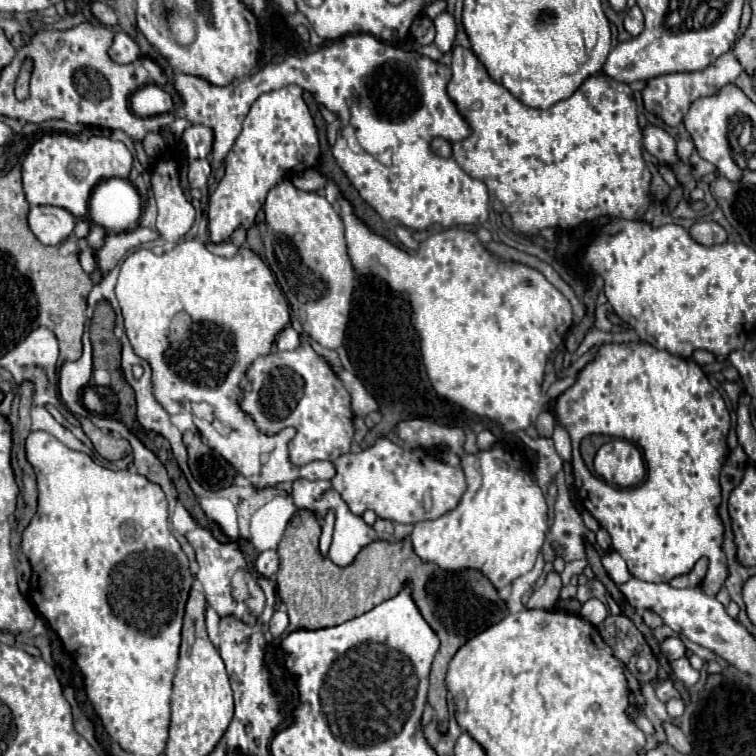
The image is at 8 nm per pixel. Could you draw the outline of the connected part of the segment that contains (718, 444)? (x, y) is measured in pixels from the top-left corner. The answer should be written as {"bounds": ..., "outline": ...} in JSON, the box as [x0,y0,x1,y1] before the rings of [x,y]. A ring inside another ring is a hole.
{"bounds":[554,342,730,596],"outline":[[[620,342],[620,344],[602,344],[596,352],[594,352],[594,358],[578,372],[578,378],[576,382],[564,392],[558,396],[556,400],[556,406],[554,406],[554,420],[556,424],[564,426],[566,432],[570,434],[570,440],[572,440],[572,468],[574,468],[574,484],[576,484],[576,490],[578,490],[578,498],[580,502],[584,504],[584,508],[600,522],[600,526],[604,526],[612,538],[612,548],[626,560],[628,564],[628,570],[634,578],[638,580],[644,580],[644,582],[670,582],[672,578],[676,576],[682,576],[682,574],[688,574],[694,564],[706,556],[710,558],[710,566],[708,566],[708,572],[706,572],[706,578],[704,578],[704,592],[708,592],[710,596],[716,596],[716,592],[720,590],[720,586],[724,584],[726,576],[728,576],[728,568],[726,568],[726,556],[722,552],[722,536],[724,536],[724,526],[718,518],[718,506],[720,506],[720,484],[718,484],[718,476],[720,476],[720,468],[724,464],[724,456],[726,456],[726,434],[728,434],[728,428],[730,428],[730,414],[726,410],[726,404],[722,400],[722,396],[718,394],[718,390],[708,382],[706,374],[702,372],[702,368],[694,362],[694,360],[686,360],[686,358],[678,358],[678,356],[672,356],[668,352],[660,352],[656,348],[652,348],[648,342]],[[588,434],[608,434],[608,436],[618,436],[618,438],[624,438],[624,440],[630,440],[634,444],[638,444],[638,448],[642,450],[644,458],[646,458],[646,466],[648,466],[648,476],[646,480],[640,484],[640,486],[634,486],[634,488],[626,488],[626,490],[620,490],[620,488],[614,488],[610,486],[608,482],[604,482],[602,478],[594,476],[588,466],[584,464],[582,456],[580,456],[580,440]]]}

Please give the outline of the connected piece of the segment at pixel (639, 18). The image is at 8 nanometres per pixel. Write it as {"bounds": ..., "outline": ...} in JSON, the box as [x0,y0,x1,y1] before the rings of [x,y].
{"bounds":[624,6,644,36],"outline":[[[632,6],[632,8],[626,12],[624,28],[626,28],[632,36],[638,36],[638,34],[644,30],[644,16],[642,16],[642,12],[640,12],[638,6]]]}

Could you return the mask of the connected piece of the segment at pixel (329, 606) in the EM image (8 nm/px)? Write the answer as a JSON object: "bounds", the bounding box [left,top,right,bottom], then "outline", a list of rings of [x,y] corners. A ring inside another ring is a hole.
{"bounds":[276,512,506,734],"outline":[[[296,512],[294,518],[290,520],[286,532],[284,532],[284,538],[278,544],[280,568],[278,568],[278,574],[276,574],[276,588],[278,588],[280,600],[286,602],[286,608],[288,608],[288,616],[290,616],[288,634],[292,630],[320,630],[324,626],[338,626],[340,622],[352,620],[360,614],[366,614],[368,610],[372,610],[372,606],[378,606],[380,602],[384,602],[388,598],[394,598],[400,592],[400,586],[404,586],[404,582],[408,582],[412,586],[412,600],[416,602],[422,618],[432,626],[432,630],[440,638],[440,650],[438,650],[438,654],[432,662],[432,672],[430,672],[428,704],[436,712],[438,730],[442,734],[446,734],[448,732],[448,708],[446,708],[444,676],[446,676],[446,670],[448,670],[448,662],[452,660],[456,650],[460,646],[464,646],[464,642],[468,642],[474,634],[490,628],[492,624],[500,622],[506,616],[506,604],[500,598],[498,590],[488,582],[488,578],[484,578],[482,574],[474,572],[474,570],[454,574],[454,572],[440,570],[434,564],[424,564],[414,554],[410,540],[402,540],[402,542],[384,542],[384,540],[380,540],[380,542],[374,542],[358,554],[358,558],[354,560],[352,566],[338,568],[328,558],[320,556],[318,538],[320,538],[320,524],[318,524],[316,516],[312,512]]]}

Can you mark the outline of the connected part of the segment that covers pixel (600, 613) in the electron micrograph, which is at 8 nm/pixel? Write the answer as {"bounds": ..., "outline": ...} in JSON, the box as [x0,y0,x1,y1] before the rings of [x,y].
{"bounds":[580,598,608,626],"outline":[[[590,598],[588,602],[584,602],[582,610],[580,610],[580,616],[586,622],[592,622],[592,626],[598,626],[606,618],[606,614],[608,614],[606,606],[600,600],[596,600],[596,598]]]}

